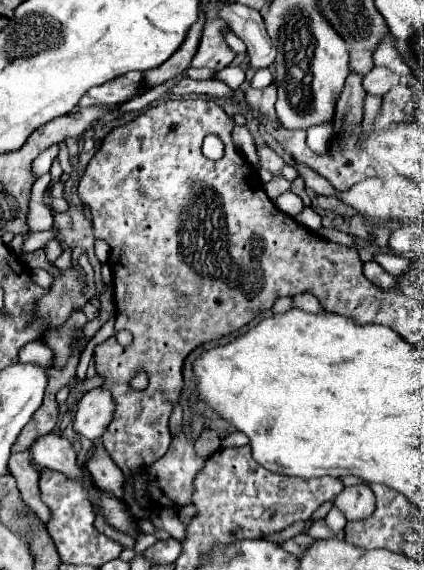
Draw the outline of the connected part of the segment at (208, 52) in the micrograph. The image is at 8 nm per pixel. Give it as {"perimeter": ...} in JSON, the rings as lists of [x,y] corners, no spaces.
{"perimeter":[[[213,20],[205,26],[201,44],[191,60],[191,66],[221,70],[235,58],[235,52],[223,40],[223,30],[227,30],[227,24],[223,20]]]}

